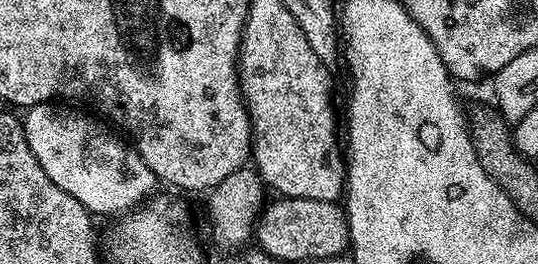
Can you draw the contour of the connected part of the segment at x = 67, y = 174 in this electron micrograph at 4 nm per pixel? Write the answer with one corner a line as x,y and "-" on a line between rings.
56,102
36,103
24,112
23,122
25,125
25,136
31,153
35,153
35,161
75,201
79,201
94,216
117,215
129,213
138,205
144,204
158,190
159,180
151,173
151,169
141,160
141,154
136,151
124,138
116,139
105,127
100,127
89,115
80,115
72,111
72,106
56,107

